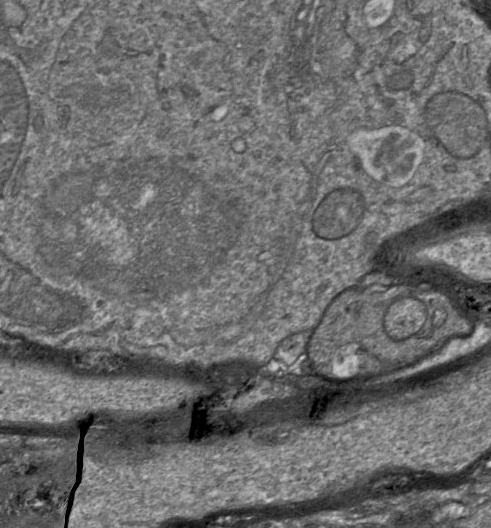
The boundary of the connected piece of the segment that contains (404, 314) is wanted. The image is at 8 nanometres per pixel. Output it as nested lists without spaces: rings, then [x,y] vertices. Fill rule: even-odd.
[[[403,297],[390,304],[384,316],[386,334],[394,341],[405,340],[423,327],[427,309],[423,302]]]

